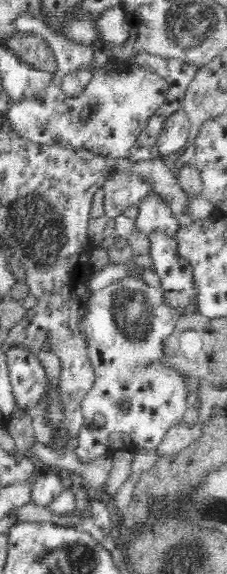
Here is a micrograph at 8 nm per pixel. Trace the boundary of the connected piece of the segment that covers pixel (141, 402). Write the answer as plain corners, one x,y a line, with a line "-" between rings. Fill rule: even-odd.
127,277
121,282
96,290
89,306
82,325
88,341
88,356
95,371
95,382
81,401
83,423
80,431
74,435
78,438
74,455
80,465
92,463
94,459
121,448
133,450
158,447
165,433
184,419
189,392
184,379
185,373
167,360
165,343
175,330
180,312
170,304
165,304
163,291
151,288
140,279
-
120,397
129,397
129,412
120,412
115,407
115,402

